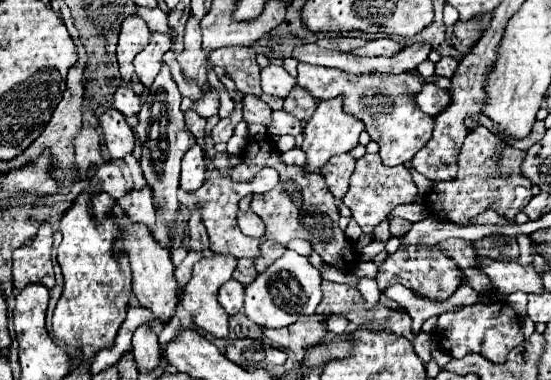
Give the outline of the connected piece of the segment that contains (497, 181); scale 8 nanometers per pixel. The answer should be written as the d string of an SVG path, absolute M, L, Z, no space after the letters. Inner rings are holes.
M479 125L477 129L469 131L459 151L457 177L451 181L431 183L431 193L425 197L427 211L455 225L467 225L477 213L485 209L493 209L507 219L515 219L515 215L523 211L523 207L533 197L531 181L521 173L521 163L525 155L525 151L503 143L499 137L495 139L491 131Z

